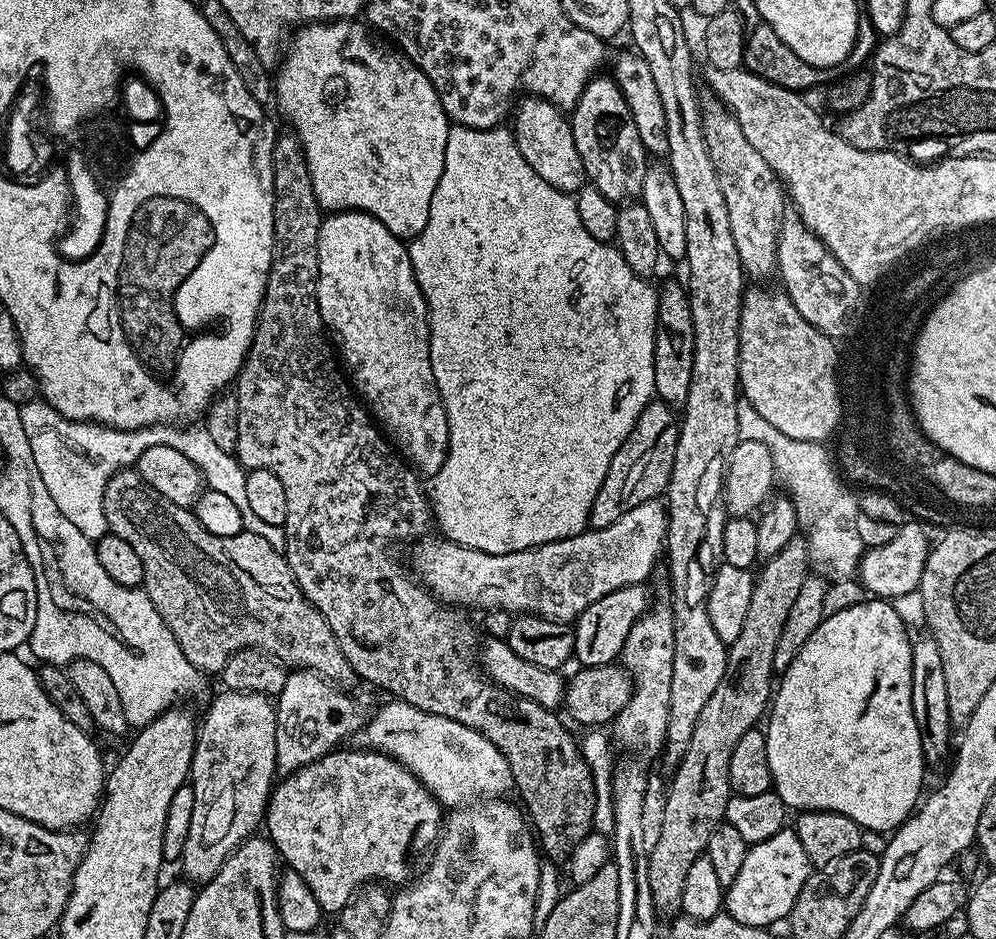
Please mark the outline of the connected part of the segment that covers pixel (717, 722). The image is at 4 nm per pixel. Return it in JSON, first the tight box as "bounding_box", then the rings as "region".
{"bounding_box":[648,538,810,918],"region":[[[797,538],[789,542],[771,559],[763,563],[764,569],[761,570],[760,576],[755,577],[752,585],[752,593],[750,594],[750,610],[746,610],[746,622],[742,622],[742,634],[738,634],[738,638],[734,638],[734,642],[728,645],[728,661],[726,662],[726,674],[722,678],[722,682],[718,682],[718,690],[714,690],[714,695],[706,701],[706,707],[702,710],[702,714],[698,714],[698,726],[694,726],[694,734],[690,738],[690,747],[686,750],[686,754],[679,767],[674,770],[672,784],[667,787],[667,798],[665,806],[665,821],[662,824],[662,834],[658,839],[657,845],[654,846],[648,854],[648,869],[650,870],[650,890],[654,894],[654,902],[656,903],[657,913],[668,915],[668,918],[675,917],[680,912],[682,906],[682,890],[686,886],[686,874],[690,871],[690,866],[694,866],[694,862],[698,857],[705,855],[710,842],[710,834],[714,834],[714,830],[719,824],[725,823],[724,815],[726,814],[726,802],[730,802],[733,790],[730,786],[730,757],[734,755],[734,746],[738,746],[738,742],[742,738],[742,734],[746,734],[746,730],[757,727],[765,719],[766,713],[770,708],[770,701],[774,696],[774,650],[778,650],[778,638],[782,634],[782,626],[786,626],[786,618],[790,618],[790,609],[794,607],[794,598],[798,598],[798,590],[802,590],[802,582],[806,582],[810,575],[810,561],[808,558],[808,541],[804,538]]]}

